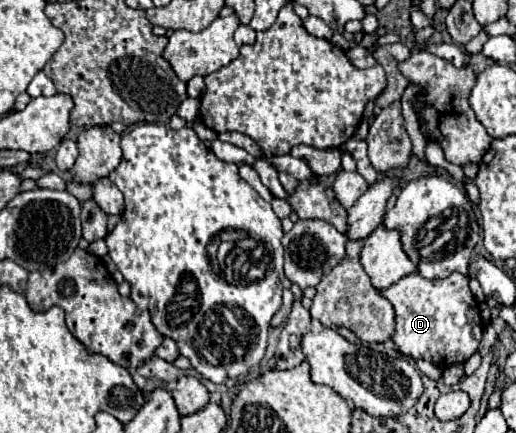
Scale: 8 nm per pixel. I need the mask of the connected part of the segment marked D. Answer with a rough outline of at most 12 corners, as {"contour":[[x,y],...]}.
{"contour":[[418,273],[380,293],[392,341],[444,369],[478,351],[484,327],[468,279]]}

